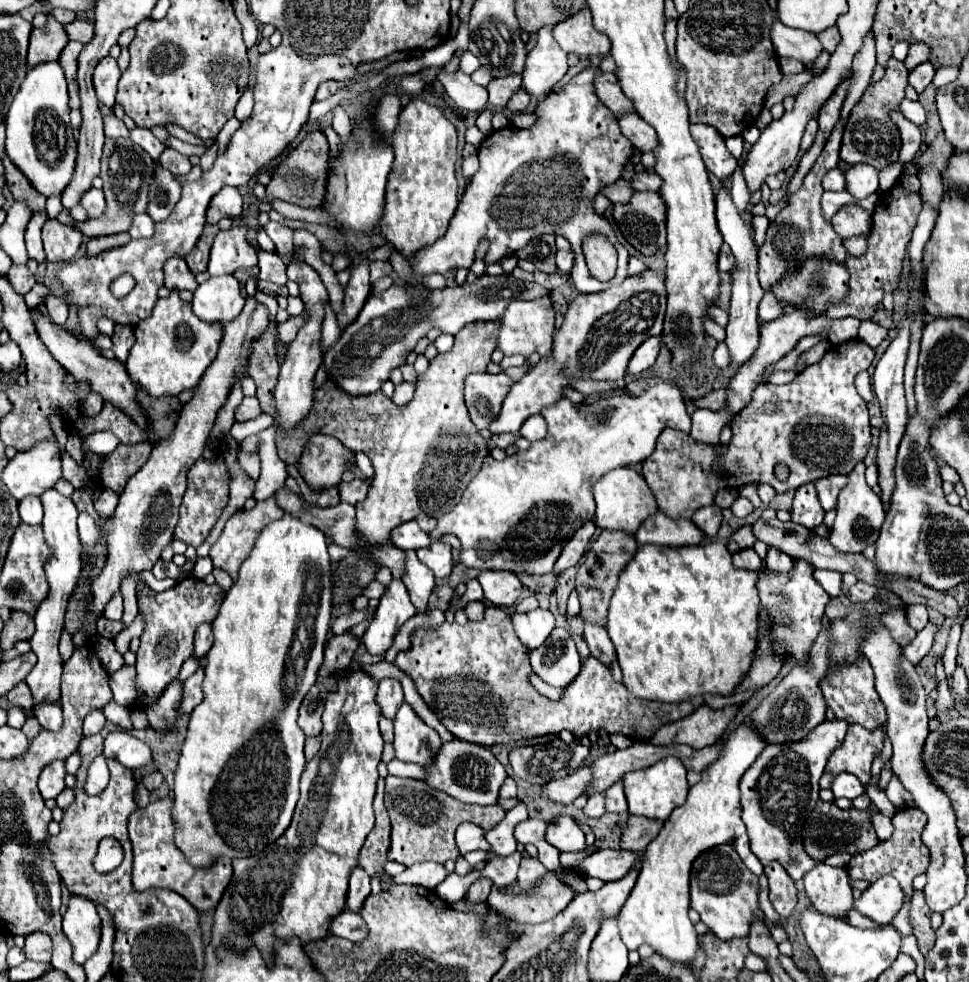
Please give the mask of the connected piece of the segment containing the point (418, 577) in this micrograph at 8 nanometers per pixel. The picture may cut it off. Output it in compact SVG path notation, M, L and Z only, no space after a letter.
M406 550L406 556L408 560L406 560L406 572L402 582L406 584L406 590L418 614L428 614L428 598L434 588L434 574L416 558L414 550Z

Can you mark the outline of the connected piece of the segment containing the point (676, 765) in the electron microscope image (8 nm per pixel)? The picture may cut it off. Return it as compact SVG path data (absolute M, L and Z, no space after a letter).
M664 758L650 768L636 770L624 776L624 794L630 806L630 814L646 816L652 820L668 820L674 808L682 806L688 796L688 782L686 782L686 768L678 758Z

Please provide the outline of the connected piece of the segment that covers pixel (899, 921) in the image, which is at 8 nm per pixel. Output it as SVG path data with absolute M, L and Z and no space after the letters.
M902 808L894 818L894 834L886 842L878 842L874 848L862 852L860 856L854 856L848 864L850 876L854 880L866 880L866 882L876 882L880 876L894 876L905 893L906 902L892 920L892 926L902 932L902 934L912 934L910 926L909 907L912 894L914 892L912 882L916 874L922 874L928 868L928 848L922 844L920 834L924 830L924 812L918 808Z

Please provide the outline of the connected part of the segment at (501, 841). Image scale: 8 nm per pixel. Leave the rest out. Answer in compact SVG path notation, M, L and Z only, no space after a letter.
M518 802L518 806L514 806L512 810L506 812L506 816L502 818L502 822L494 828L494 830L488 830L486 832L486 840L490 842L492 846L492 852L500 858L504 856L510 856L516 852L516 840L514 840L514 826L520 822L520 820L526 820L528 818L528 810L526 810L526 804L524 802Z

